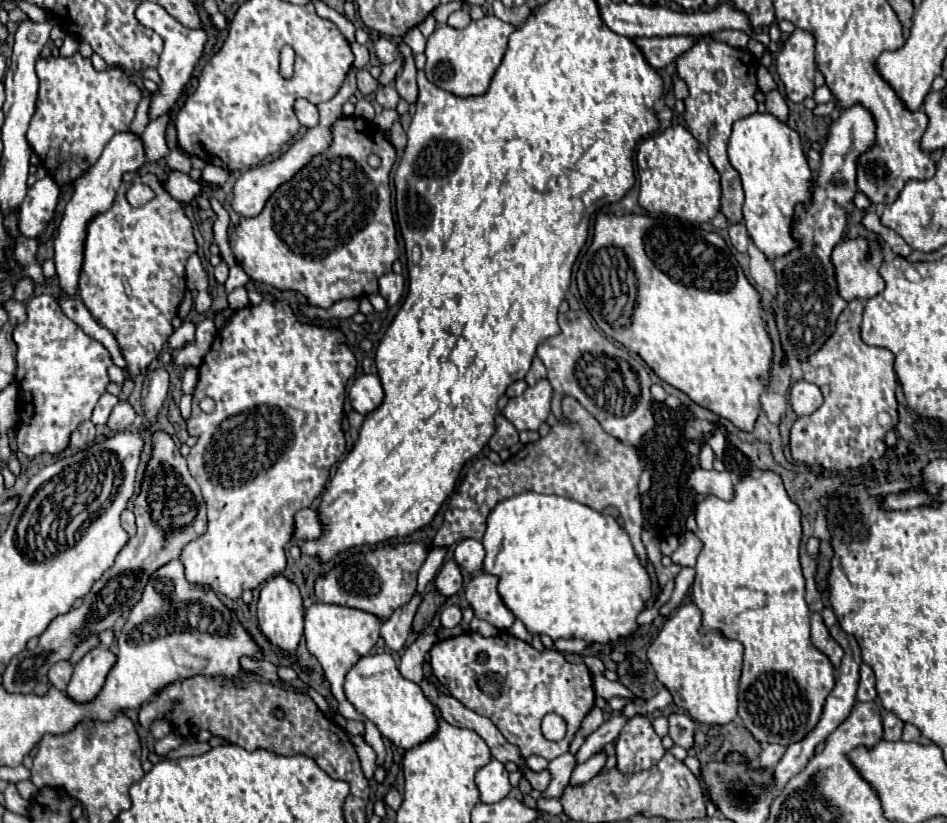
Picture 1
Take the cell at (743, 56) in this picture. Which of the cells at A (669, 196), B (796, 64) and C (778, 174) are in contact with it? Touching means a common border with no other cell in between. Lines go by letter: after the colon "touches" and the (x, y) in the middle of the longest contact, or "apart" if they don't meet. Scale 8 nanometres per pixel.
A: touches (710, 161)
B: apart
C: touches (732, 165)

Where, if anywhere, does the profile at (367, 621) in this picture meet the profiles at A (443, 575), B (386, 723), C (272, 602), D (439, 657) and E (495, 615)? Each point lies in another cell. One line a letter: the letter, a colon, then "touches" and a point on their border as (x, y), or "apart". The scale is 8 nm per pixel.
A: apart
B: touches (352, 703)
C: touches (303, 623)
D: apart
E: apart

